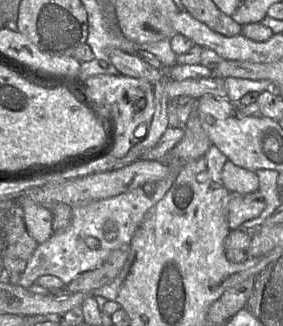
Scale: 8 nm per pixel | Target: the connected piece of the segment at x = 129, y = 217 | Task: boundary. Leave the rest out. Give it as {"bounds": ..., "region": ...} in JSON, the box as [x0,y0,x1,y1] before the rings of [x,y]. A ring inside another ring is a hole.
{"bounds":[17,154,183,288],"region":[[[168,154],[167,160],[171,171],[166,178],[156,183],[153,194],[148,195],[143,187],[134,188],[117,196],[94,201],[85,206],[72,210],[72,223],[62,234],[53,234],[51,238],[38,244],[17,285],[29,288],[35,281],[44,275],[53,275],[60,278],[65,285],[71,283],[79,274],[94,270],[103,265],[112,251],[129,245],[131,239],[142,222],[146,213],[155,206],[169,191],[183,163]],[[106,223],[113,223],[117,230],[114,240],[107,240],[104,236]]]}

